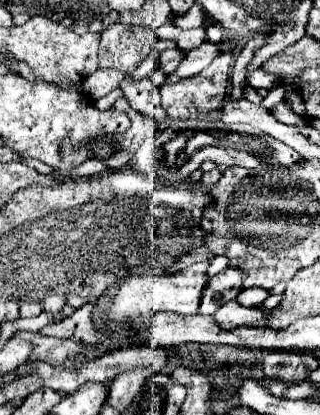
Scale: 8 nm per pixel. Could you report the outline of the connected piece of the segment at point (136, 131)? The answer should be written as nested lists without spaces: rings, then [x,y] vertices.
[[[120,97],[112,105],[112,109],[128,113],[132,127],[120,135],[104,135],[104,137],[96,137],[96,139],[88,141],[88,157],[104,161],[104,165],[112,171],[120,171],[128,165],[128,161],[132,159],[132,155],[136,153],[140,143],[146,137],[150,137],[150,133],[154,133],[156,123],[154,123],[154,119],[130,109],[130,105],[124,97]]]

